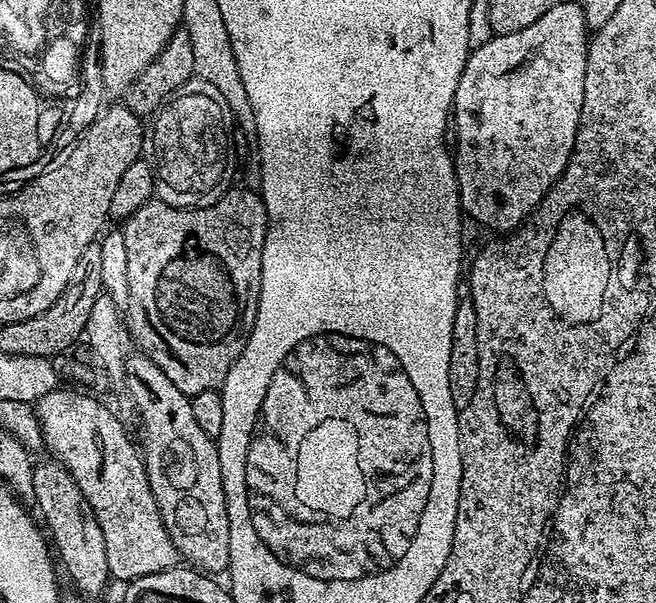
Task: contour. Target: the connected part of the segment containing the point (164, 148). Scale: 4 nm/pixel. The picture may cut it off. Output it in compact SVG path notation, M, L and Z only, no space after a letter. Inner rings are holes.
M187 80L164 101L146 128L143 155L154 170L156 196L179 208L205 208L218 202L234 184L235 139L226 98L210 82Z

